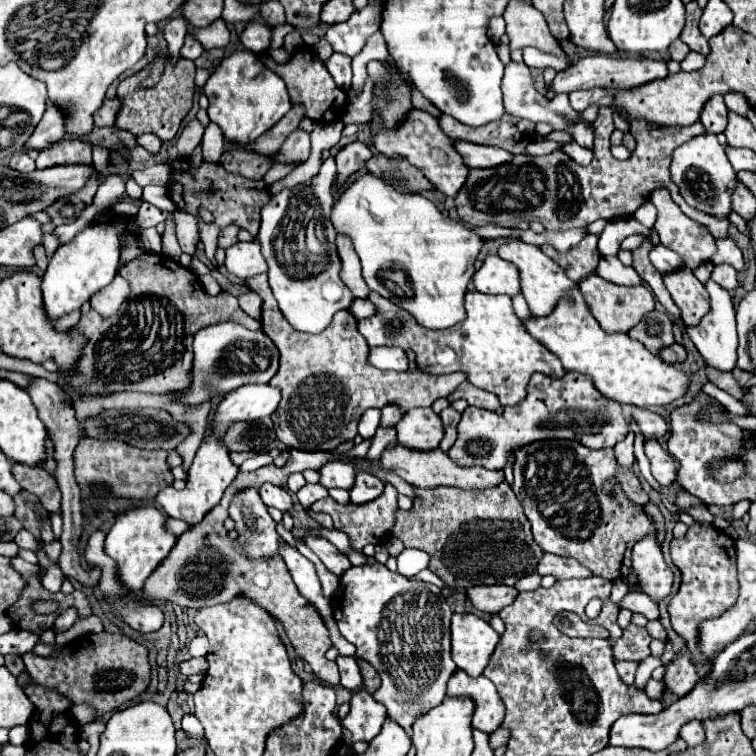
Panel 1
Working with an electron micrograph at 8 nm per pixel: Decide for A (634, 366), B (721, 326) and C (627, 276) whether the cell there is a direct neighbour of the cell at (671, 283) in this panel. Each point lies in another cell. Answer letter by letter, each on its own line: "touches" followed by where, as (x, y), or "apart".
A: apart
B: touches (707, 310)
C: apart

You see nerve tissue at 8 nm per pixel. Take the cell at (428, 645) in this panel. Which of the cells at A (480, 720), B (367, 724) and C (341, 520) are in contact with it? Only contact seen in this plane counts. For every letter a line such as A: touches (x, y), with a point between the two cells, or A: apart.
A: touches (447, 683)
B: touches (380, 703)
C: touches (358, 565)

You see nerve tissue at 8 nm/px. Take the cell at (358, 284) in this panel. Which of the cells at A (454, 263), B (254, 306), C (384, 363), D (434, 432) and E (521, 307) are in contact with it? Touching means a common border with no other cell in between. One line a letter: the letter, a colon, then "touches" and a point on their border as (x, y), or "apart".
A: touches (358, 258)
B: apart
C: apart
D: apart
E: apart

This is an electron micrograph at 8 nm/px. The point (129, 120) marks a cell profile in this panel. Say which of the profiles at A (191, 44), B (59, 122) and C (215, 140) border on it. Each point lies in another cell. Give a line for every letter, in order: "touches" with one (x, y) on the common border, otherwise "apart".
A: touches (186, 58)
B: apart
C: apart

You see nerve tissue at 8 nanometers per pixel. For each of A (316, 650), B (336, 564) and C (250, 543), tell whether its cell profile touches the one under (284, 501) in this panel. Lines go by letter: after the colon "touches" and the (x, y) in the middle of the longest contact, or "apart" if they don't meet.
A: touches (271, 483)
B: apart
C: touches (261, 498)

